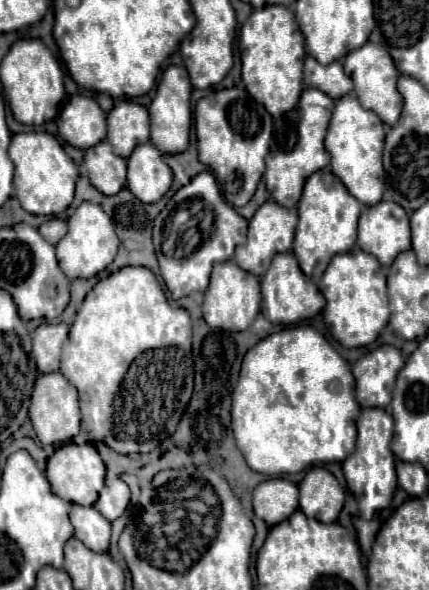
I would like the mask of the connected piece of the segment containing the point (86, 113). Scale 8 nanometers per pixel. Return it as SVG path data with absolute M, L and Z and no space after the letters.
M73 95L67 99L57 123L61 139L83 151L103 141L107 131L105 111L95 99L83 95Z

